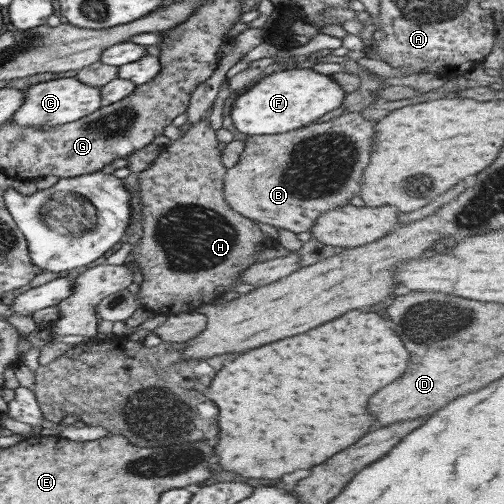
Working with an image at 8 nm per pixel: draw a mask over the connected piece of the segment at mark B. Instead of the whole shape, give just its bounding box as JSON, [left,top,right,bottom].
[223,111,373,234]

